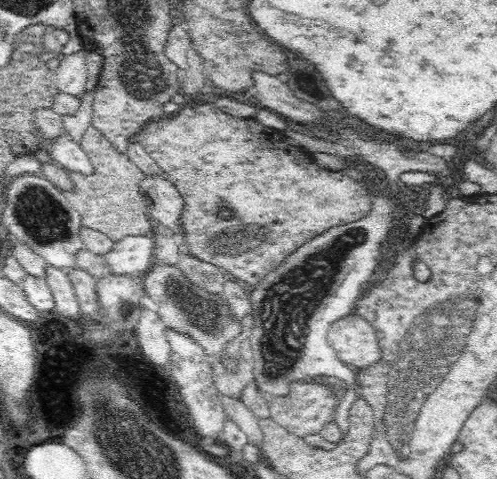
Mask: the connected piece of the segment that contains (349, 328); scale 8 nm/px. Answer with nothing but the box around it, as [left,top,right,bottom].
[325,312,380,368]

